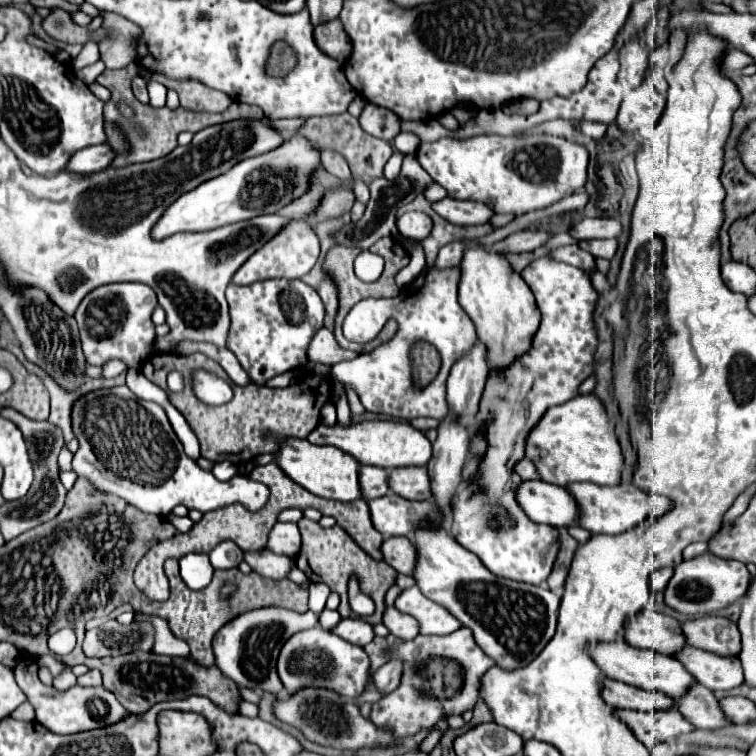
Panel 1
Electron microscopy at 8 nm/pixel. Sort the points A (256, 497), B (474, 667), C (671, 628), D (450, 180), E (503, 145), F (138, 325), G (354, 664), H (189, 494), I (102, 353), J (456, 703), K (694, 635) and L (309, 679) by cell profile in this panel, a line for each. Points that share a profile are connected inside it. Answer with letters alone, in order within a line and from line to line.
A H
B J
C
D E
F I
G L
K

